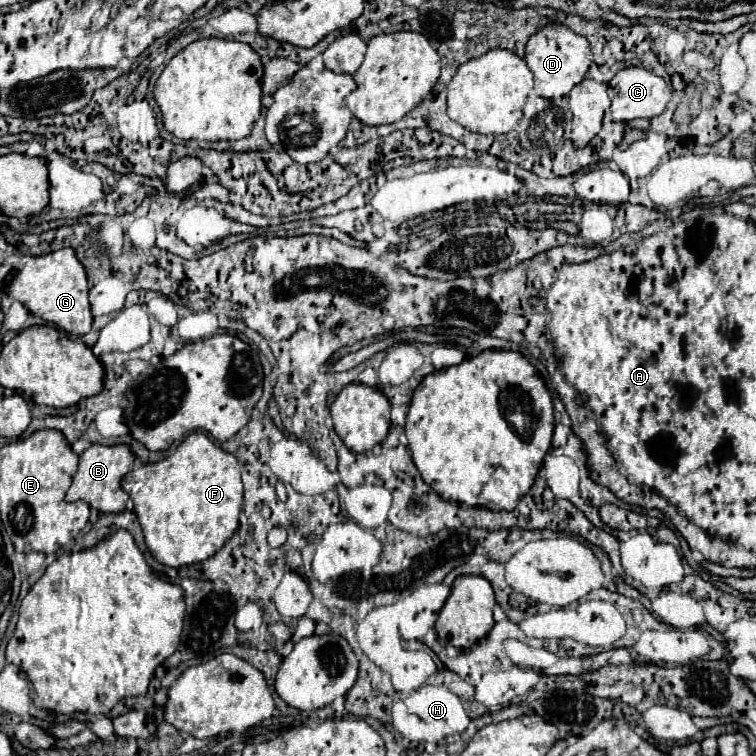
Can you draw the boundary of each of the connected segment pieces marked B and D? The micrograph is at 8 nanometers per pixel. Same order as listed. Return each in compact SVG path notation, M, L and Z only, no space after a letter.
M92 444L86 452L78 456L78 470L72 476L72 484L66 492L66 502L76 502L82 500L90 504L90 508L100 510L100 514L114 514L122 512L126 506L128 496L120 490L120 480L134 468L134 458L128 452L126 446L116 444L116 446L102 446L102 444Z
M548 24L530 36L524 62L534 76L534 94L542 98L562 98L584 80L584 74L592 62L592 52L586 38L574 34L562 24Z

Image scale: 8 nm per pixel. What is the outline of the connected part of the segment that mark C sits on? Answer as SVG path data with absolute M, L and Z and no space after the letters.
M630 66L614 74L614 78L608 82L608 94L612 100L610 114L614 122L628 122L636 118L654 118L664 112L666 104L672 100L672 88L660 78L654 76L652 72L640 68L640 66Z

